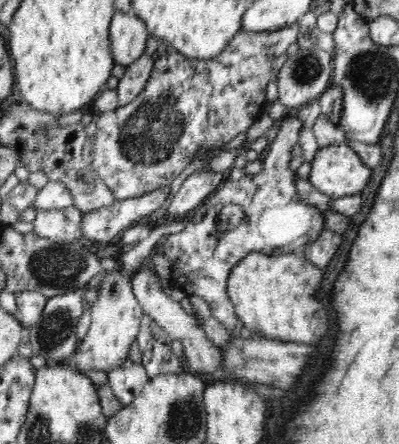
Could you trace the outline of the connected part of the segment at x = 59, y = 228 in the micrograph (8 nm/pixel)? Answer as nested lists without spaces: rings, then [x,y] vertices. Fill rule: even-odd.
[[[74,207],[63,209],[37,209],[33,232],[51,242],[70,243],[81,238],[84,213]]]

